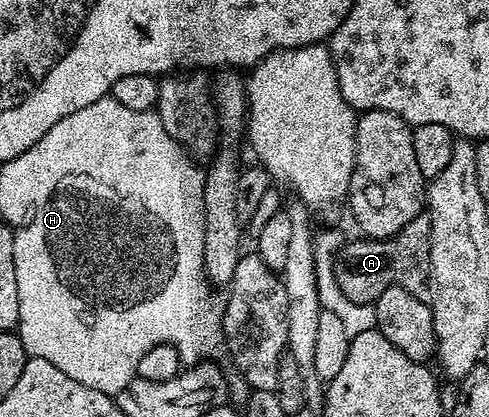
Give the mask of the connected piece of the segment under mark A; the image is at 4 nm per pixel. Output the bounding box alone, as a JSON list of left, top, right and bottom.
[335,212,432,304]

